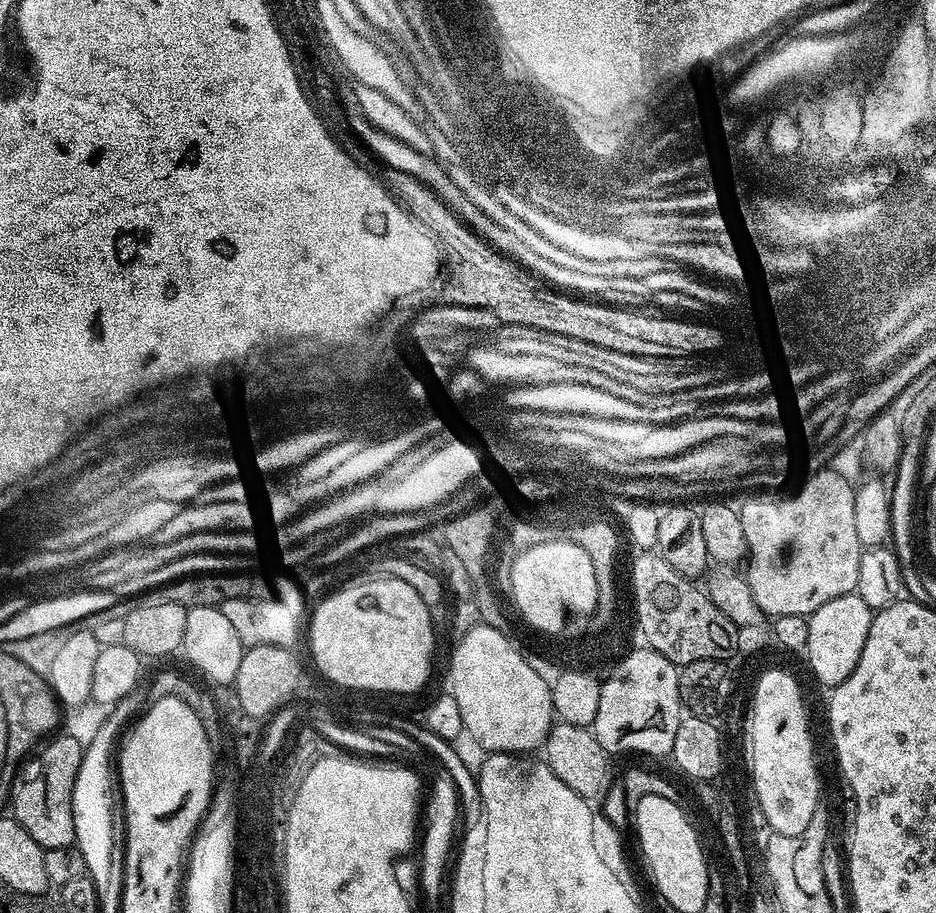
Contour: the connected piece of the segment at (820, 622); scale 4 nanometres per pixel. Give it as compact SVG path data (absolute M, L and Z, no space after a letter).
M849 594L826 602L826 606L818 606L818 610L808 617L810 638L808 639L806 659L808 659L809 666L812 667L812 672L816 675L818 683L835 686L846 682L846 678L850 678L854 666L858 666L858 658L862 654L862 646L866 646L866 634L870 630L870 622L873 615L873 609L868 608L866 602L862 602L860 596Z

